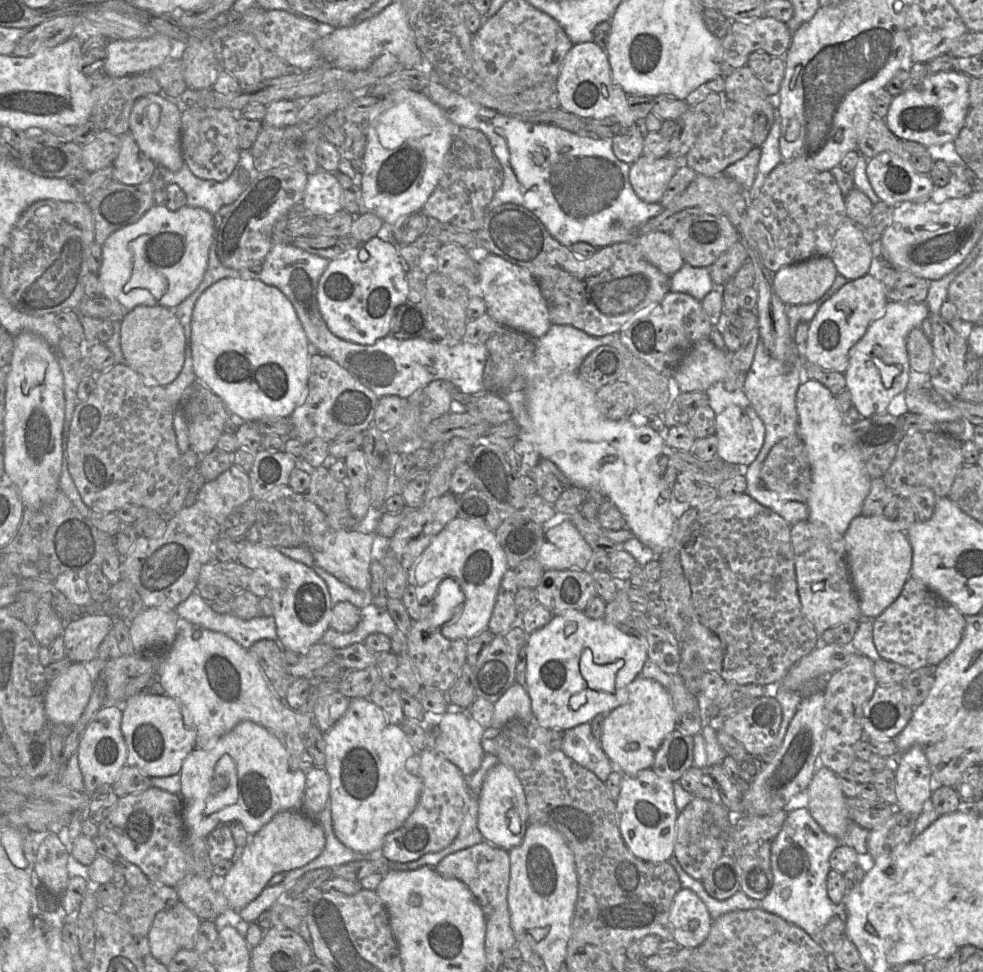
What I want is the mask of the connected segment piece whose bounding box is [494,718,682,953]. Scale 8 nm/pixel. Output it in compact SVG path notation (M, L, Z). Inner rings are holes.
M535 718L530 721L512 721L494 738L494 755L500 763L512 768L519 778L526 797L529 823L547 825L559 831L573 853L578 896L567 949L593 944L608 953L615 953L647 935L657 935L661 940L674 940L670 911L675 895L682 888L676 870L668 861L647 862L630 852L621 836L616 804L610 798L606 784L593 772L566 756L562 750L548 748L549 730L541 727Z

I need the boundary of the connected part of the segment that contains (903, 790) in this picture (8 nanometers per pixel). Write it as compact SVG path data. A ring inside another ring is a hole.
M921 746L897 755L892 763L896 777L896 809L917 818L933 792L931 769Z

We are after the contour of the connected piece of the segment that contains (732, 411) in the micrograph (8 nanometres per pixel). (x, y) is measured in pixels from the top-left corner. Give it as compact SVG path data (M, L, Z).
M730 405L716 415L717 457L728 464L749 466L765 438L765 424L754 408Z

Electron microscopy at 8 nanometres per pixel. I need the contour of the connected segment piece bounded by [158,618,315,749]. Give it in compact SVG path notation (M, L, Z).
M180 618L178 634L161 663L158 681L164 689L164 694L178 701L185 726L195 732L197 749L211 749L221 736L242 721L259 724L280 739L289 734L299 734L303 737L308 728L315 724L312 713L297 712L278 697L249 650L220 632L202 628Z

